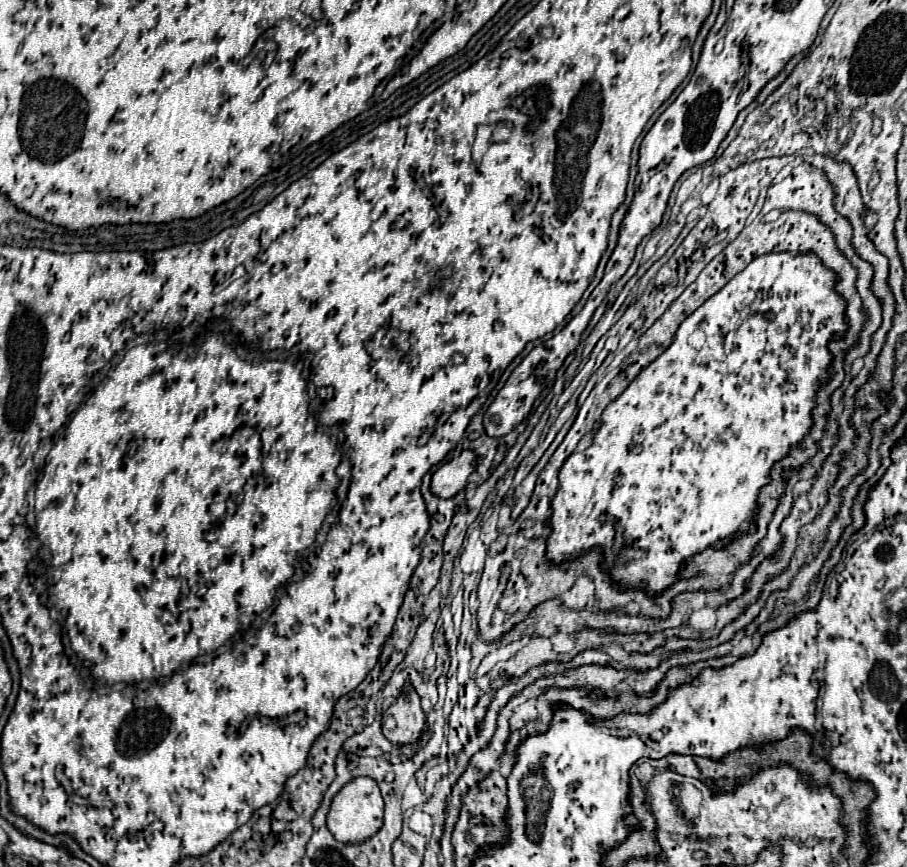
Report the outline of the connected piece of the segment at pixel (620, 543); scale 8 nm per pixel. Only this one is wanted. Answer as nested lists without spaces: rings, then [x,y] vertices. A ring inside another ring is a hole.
[[[769,253],[753,259],[719,293],[715,293],[695,313],[691,313],[677,329],[671,347],[665,349],[649,367],[645,367],[639,377],[613,403],[607,405],[601,415],[603,425],[593,435],[593,445],[581,453],[573,453],[561,467],[561,493],[557,493],[557,497],[553,499],[553,537],[549,537],[549,557],[553,557],[555,563],[561,563],[573,559],[575,555],[587,551],[593,545],[603,545],[603,551],[607,555],[607,569],[613,579],[623,581],[625,587],[645,585],[647,591],[655,593],[675,581],[675,573],[681,561],[715,543],[717,537],[729,537],[733,529],[753,531],[751,517],[757,507],[757,491],[761,485],[767,483],[767,473],[773,461],[781,459],[781,453],[785,453],[785,449],[789,449],[793,441],[801,441],[803,433],[809,429],[809,409],[813,407],[813,393],[817,391],[817,385],[821,385],[821,381],[827,381],[827,365],[831,361],[831,355],[827,353],[827,341],[835,333],[841,335],[845,331],[845,301],[833,291],[833,283],[835,273],[825,269],[813,253]],[[695,329],[701,329],[705,333],[705,343],[699,351],[689,345],[689,335]]]

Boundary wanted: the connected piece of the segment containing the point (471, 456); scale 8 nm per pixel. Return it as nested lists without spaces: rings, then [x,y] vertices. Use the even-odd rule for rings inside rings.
[[[471,449],[461,451],[459,457],[453,457],[451,461],[443,463],[431,479],[431,493],[443,499],[449,499],[453,495],[457,495],[465,483],[467,477],[475,471],[477,461],[475,461],[475,453]]]

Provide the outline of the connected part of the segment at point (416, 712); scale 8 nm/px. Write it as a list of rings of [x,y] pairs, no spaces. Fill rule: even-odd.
[[[405,683],[401,695],[397,695],[393,705],[383,711],[381,729],[383,729],[383,735],[397,745],[413,743],[423,733],[425,715],[419,705],[419,695],[411,687],[411,683]]]

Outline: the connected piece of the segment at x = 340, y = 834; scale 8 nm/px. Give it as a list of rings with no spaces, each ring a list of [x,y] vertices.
[[[355,777],[349,783],[345,783],[341,791],[333,797],[329,813],[327,813],[327,827],[337,841],[361,843],[369,839],[373,833],[377,833],[381,825],[383,825],[383,799],[375,779]]]

